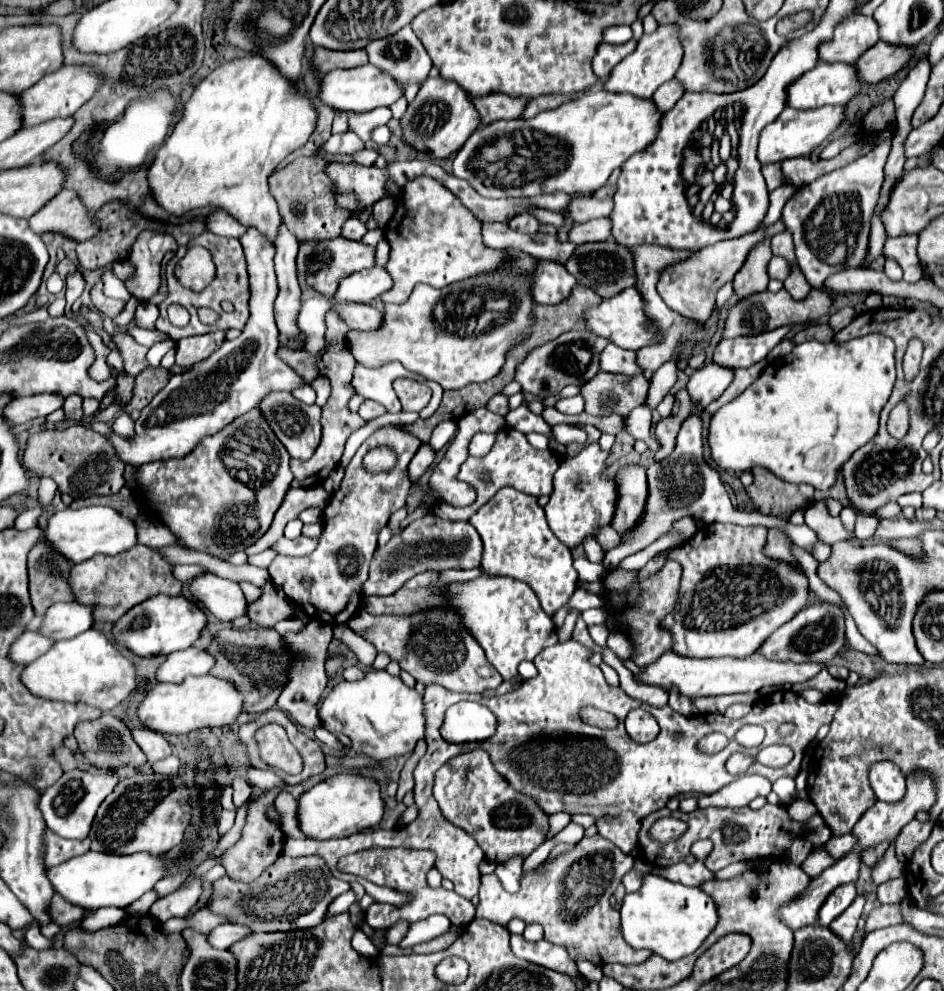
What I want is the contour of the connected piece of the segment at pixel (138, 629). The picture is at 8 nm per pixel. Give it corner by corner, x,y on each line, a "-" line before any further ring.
157,595
147,599
145,603
139,603
131,607
121,619
113,623
111,635
113,639
129,649
137,657
153,657
153,655
169,655
179,649
191,647
201,629
205,627
205,615
203,611
189,599
183,597
165,597

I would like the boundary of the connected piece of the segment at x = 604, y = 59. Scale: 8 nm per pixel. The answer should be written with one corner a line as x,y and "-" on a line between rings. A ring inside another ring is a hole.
627,41
623,45
607,45
607,43
601,43
601,47
597,47
597,53
593,57
593,65
595,67
609,67
609,73
611,69
623,59
627,57
633,49
635,49
635,41

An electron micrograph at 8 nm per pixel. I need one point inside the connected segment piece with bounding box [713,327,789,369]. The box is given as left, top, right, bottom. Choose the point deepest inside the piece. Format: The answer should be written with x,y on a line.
741,352

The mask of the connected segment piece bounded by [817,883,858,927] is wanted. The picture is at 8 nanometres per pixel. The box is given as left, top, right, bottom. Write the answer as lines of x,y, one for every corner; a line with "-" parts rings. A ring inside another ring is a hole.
854,883
839,886
839,889
835,889
833,895
829,895
829,897
825,899
825,903
821,905
819,915
817,915
817,923
819,923
821,927
827,927
835,917
841,915
841,911
845,911
845,909
853,903
853,899
855,899
857,895

